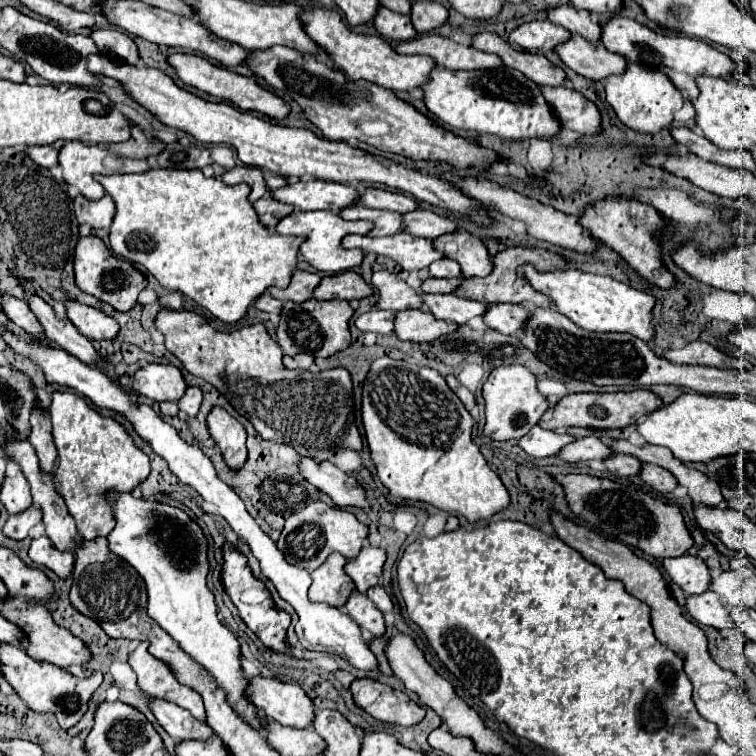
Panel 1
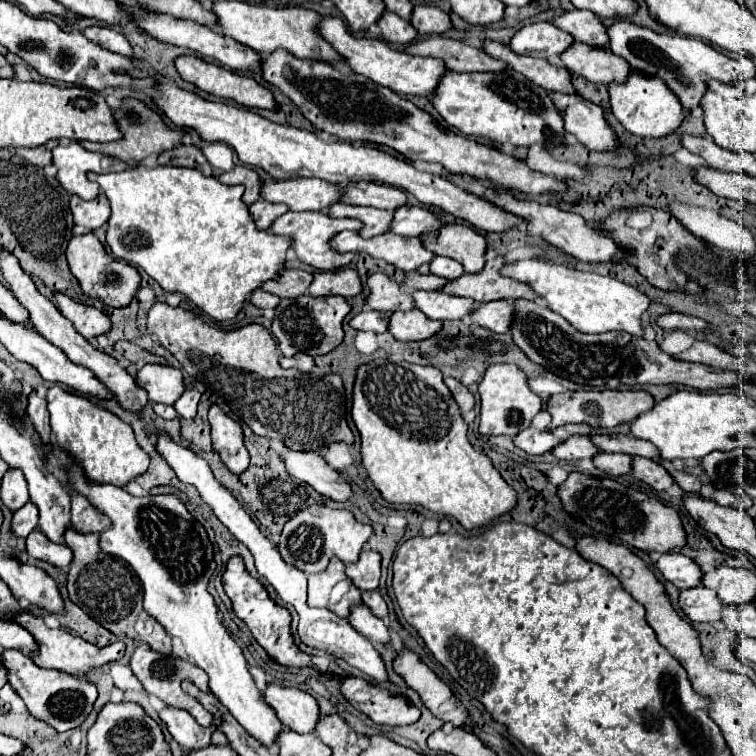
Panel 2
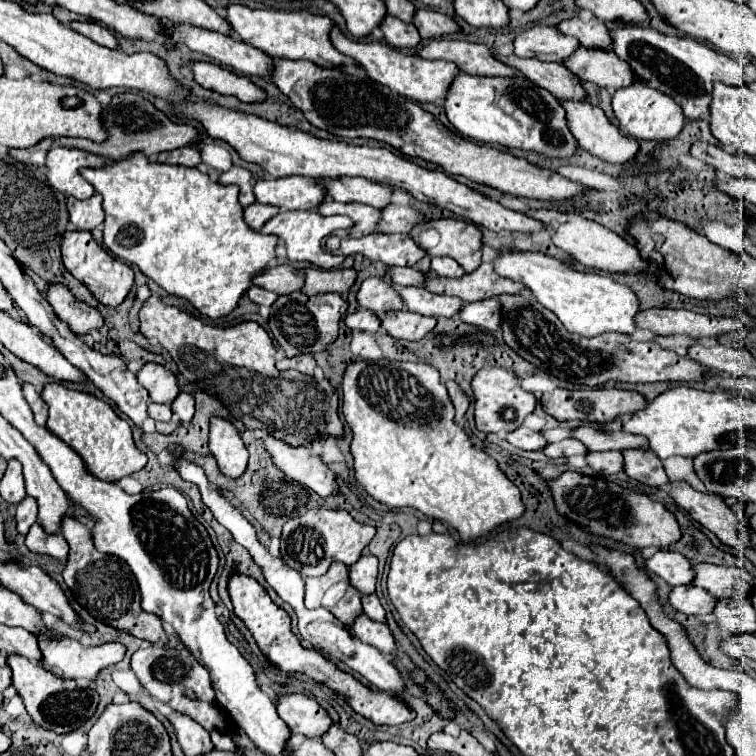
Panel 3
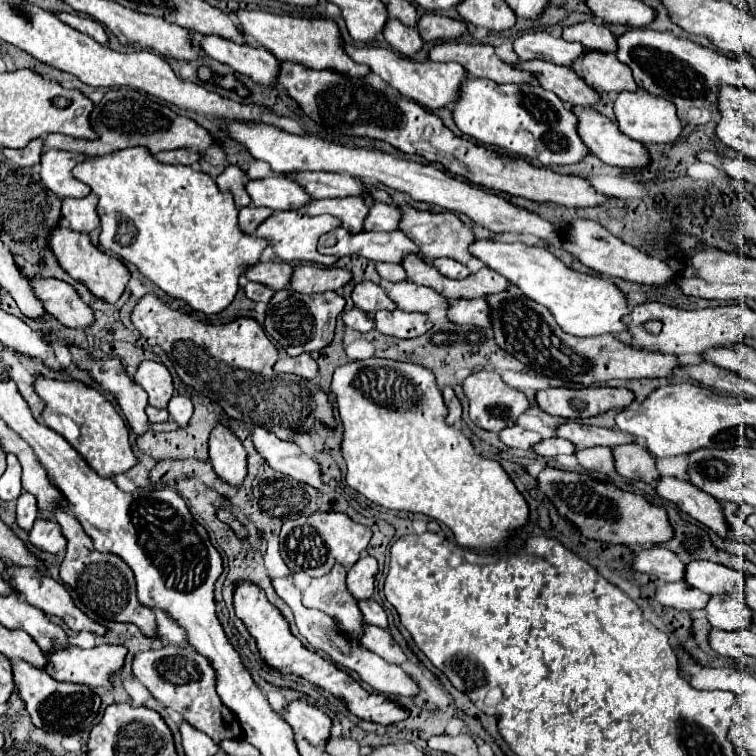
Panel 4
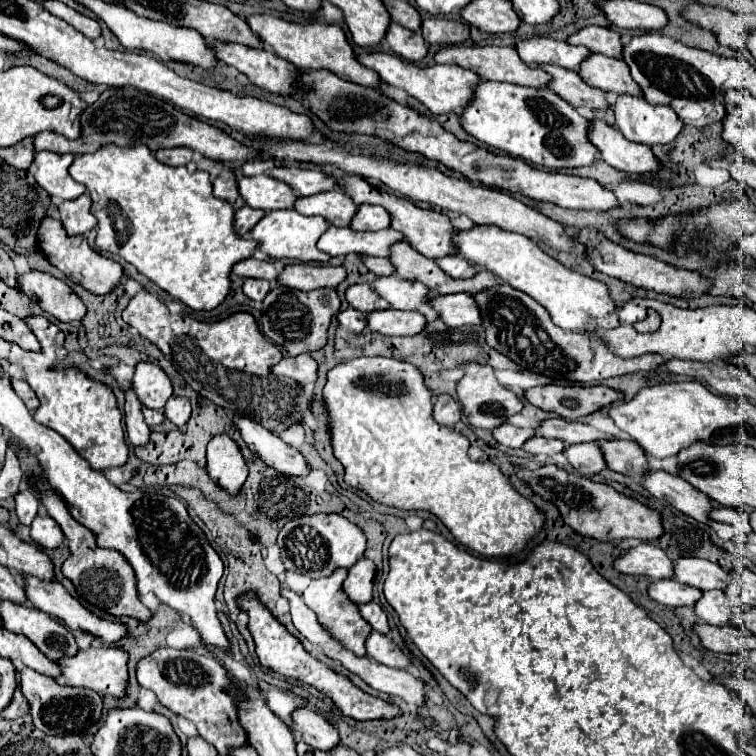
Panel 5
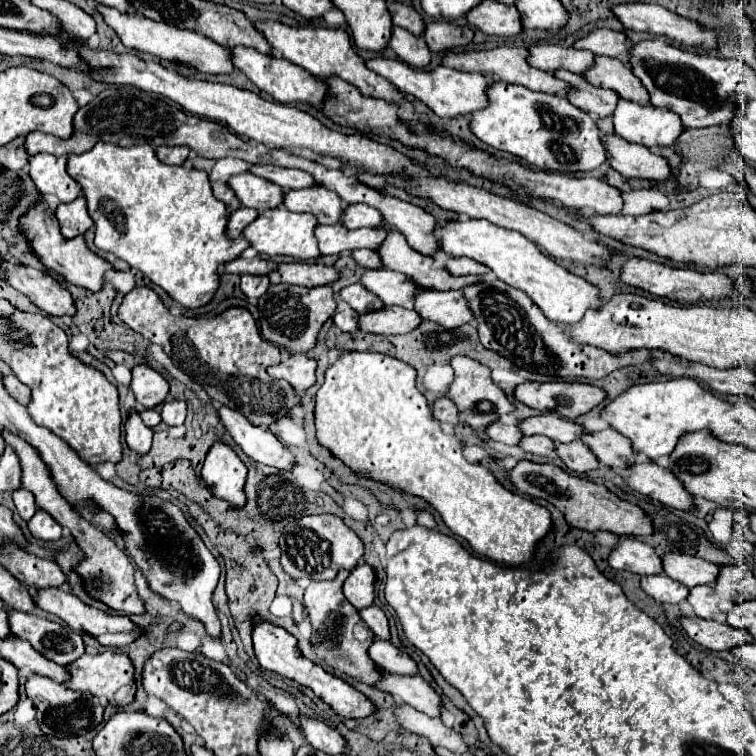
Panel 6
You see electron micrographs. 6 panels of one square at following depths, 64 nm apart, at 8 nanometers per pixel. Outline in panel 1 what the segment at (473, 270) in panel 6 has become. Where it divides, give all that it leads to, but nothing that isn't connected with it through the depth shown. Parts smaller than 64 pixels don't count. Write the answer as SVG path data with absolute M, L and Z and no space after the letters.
M442 258L430 264L430 276L434 278L458 278L460 276L460 266L458 262L450 258Z

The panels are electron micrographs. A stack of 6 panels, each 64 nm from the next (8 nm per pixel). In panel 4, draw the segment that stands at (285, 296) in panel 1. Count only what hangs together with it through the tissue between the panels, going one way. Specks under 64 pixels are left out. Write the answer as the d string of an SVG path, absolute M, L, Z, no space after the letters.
M260 262L246 272L246 278L250 282L270 286L272 290L284 290L290 288L292 266L286 262Z

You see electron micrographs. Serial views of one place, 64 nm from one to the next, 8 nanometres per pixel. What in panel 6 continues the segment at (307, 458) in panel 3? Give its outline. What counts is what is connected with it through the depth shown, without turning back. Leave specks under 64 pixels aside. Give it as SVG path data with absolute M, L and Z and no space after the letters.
M226 406L218 408L220 420L226 426L226 430L232 434L236 444L242 446L242 450L256 462L274 466L278 470L292 470L296 460L294 454L266 428L254 426L248 422L246 416L242 416L236 410L230 410Z

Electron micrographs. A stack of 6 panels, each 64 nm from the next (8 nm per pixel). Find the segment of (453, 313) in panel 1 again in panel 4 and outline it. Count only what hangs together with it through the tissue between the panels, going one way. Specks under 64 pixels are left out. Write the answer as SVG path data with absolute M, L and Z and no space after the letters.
M396 282L396 284L384 284L390 298L398 304L400 310L406 312L422 312L428 314L432 308L442 308L448 310L450 300L440 296L438 292L418 286L414 282Z

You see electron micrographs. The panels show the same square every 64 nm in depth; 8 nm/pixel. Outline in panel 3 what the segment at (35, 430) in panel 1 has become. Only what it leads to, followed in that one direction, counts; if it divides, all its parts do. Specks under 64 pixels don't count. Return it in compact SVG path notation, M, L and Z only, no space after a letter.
M22 384L22 388L24 388L24 398L30 404L30 410L32 410L34 418L36 418L36 424L46 426L46 410L48 410L46 402L36 394L32 384Z

